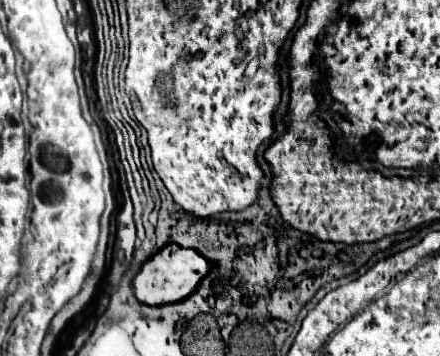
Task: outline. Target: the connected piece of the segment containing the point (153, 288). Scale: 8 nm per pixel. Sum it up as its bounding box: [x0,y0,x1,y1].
[133,247,213,305]

